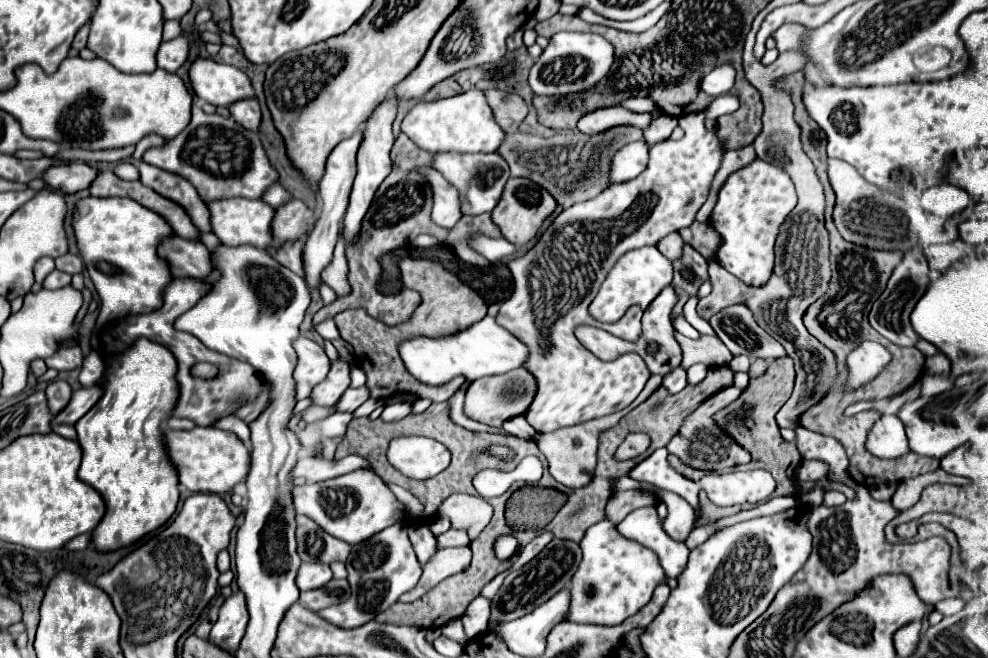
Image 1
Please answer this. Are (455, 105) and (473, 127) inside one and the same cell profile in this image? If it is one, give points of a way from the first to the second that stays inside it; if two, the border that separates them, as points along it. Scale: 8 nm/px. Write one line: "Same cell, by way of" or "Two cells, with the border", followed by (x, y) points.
Same cell, by way of (467, 116)

